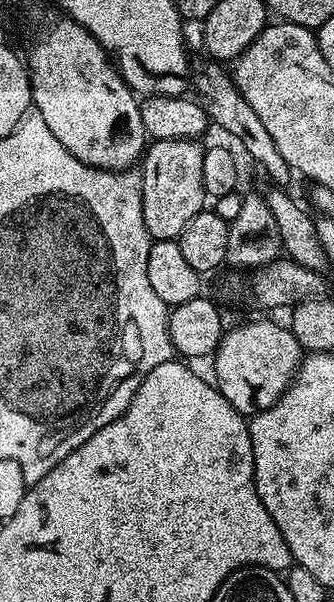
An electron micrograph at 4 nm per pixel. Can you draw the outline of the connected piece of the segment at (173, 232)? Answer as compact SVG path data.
M153 140L147 145L142 157L142 218L153 241L176 240L182 234L186 222L205 207L204 153L205 145L200 140Z

